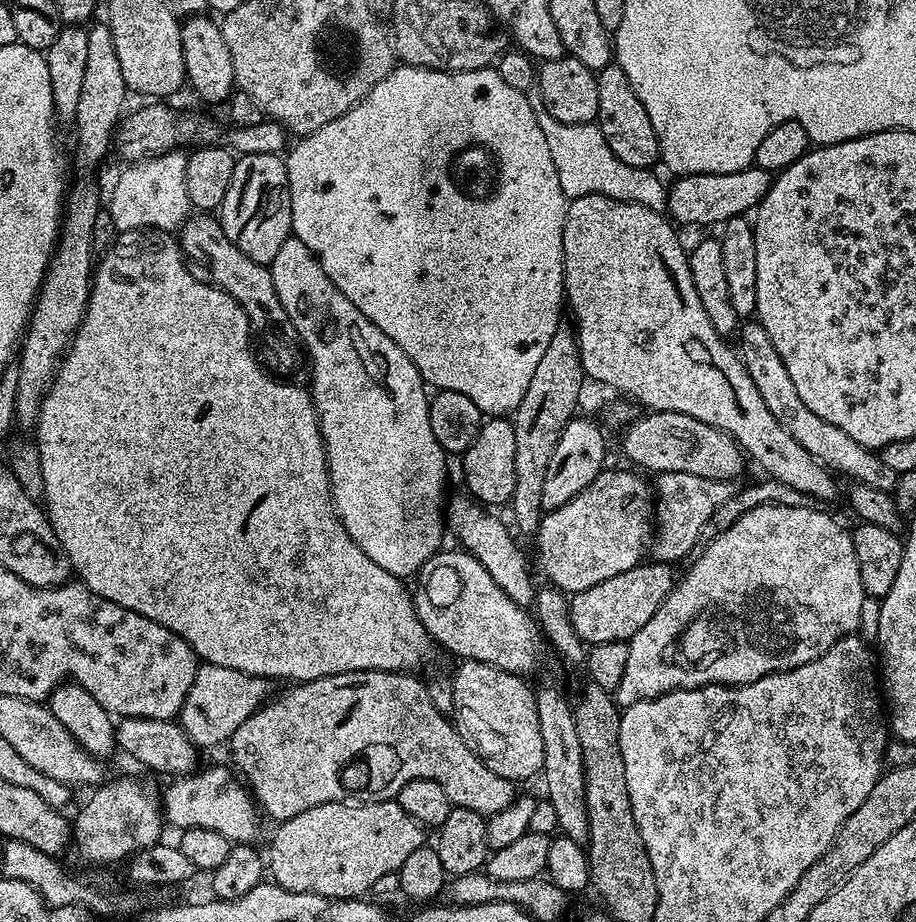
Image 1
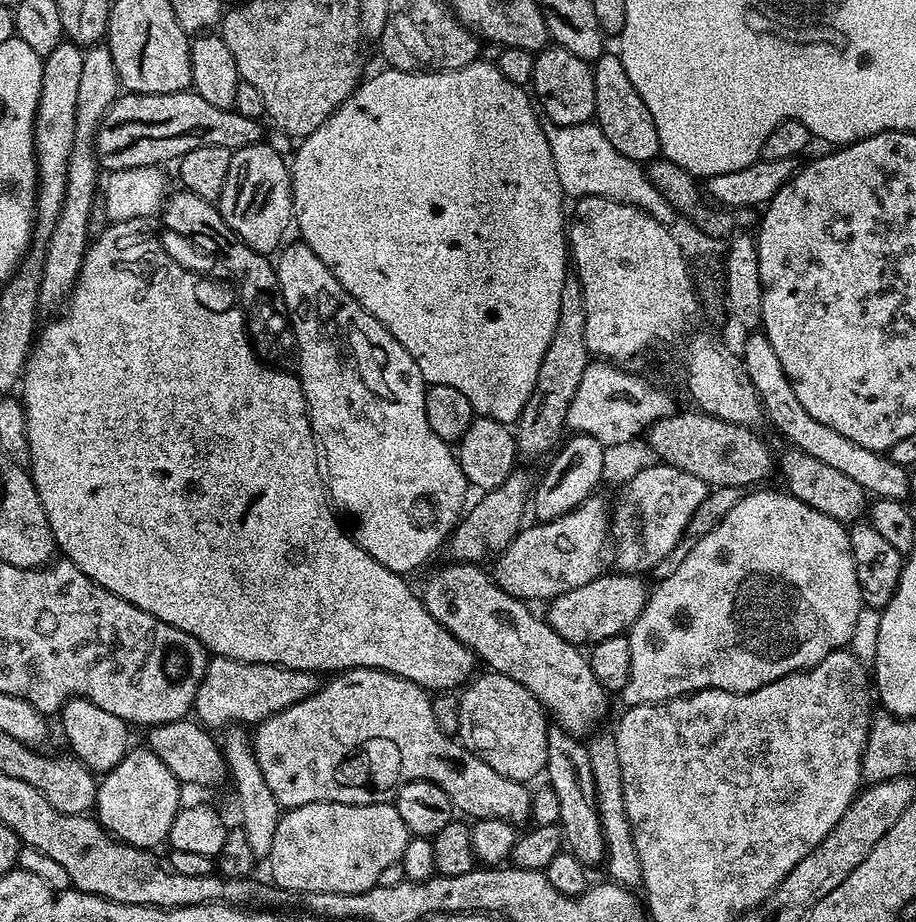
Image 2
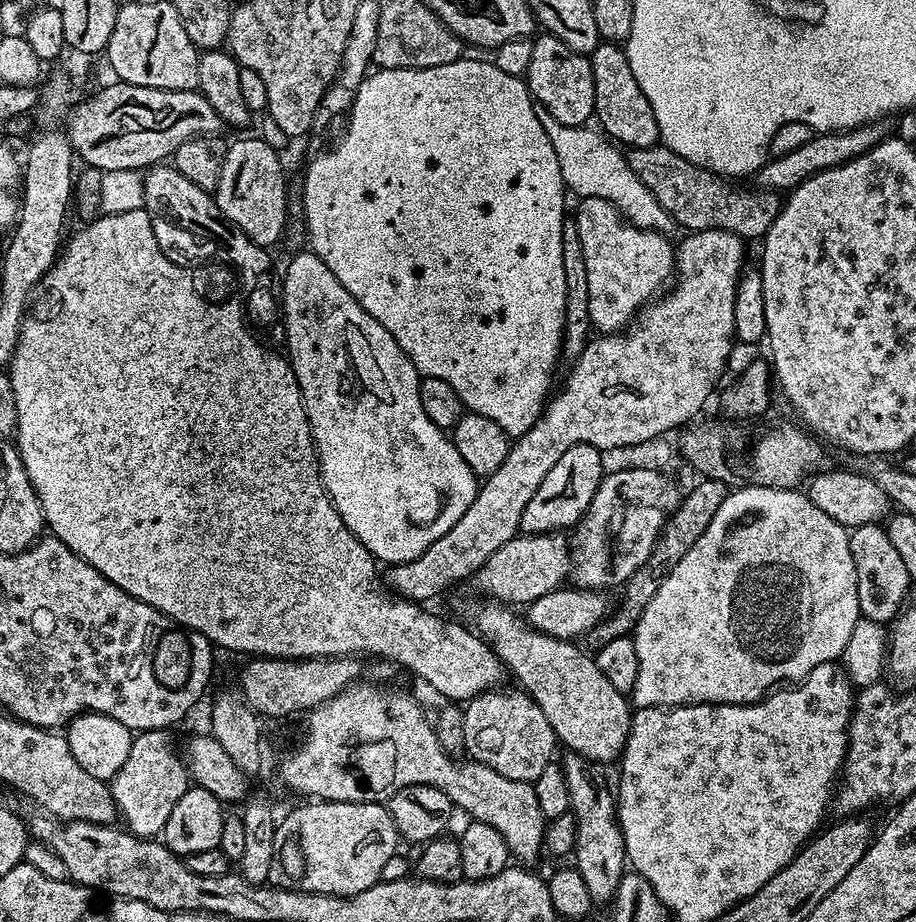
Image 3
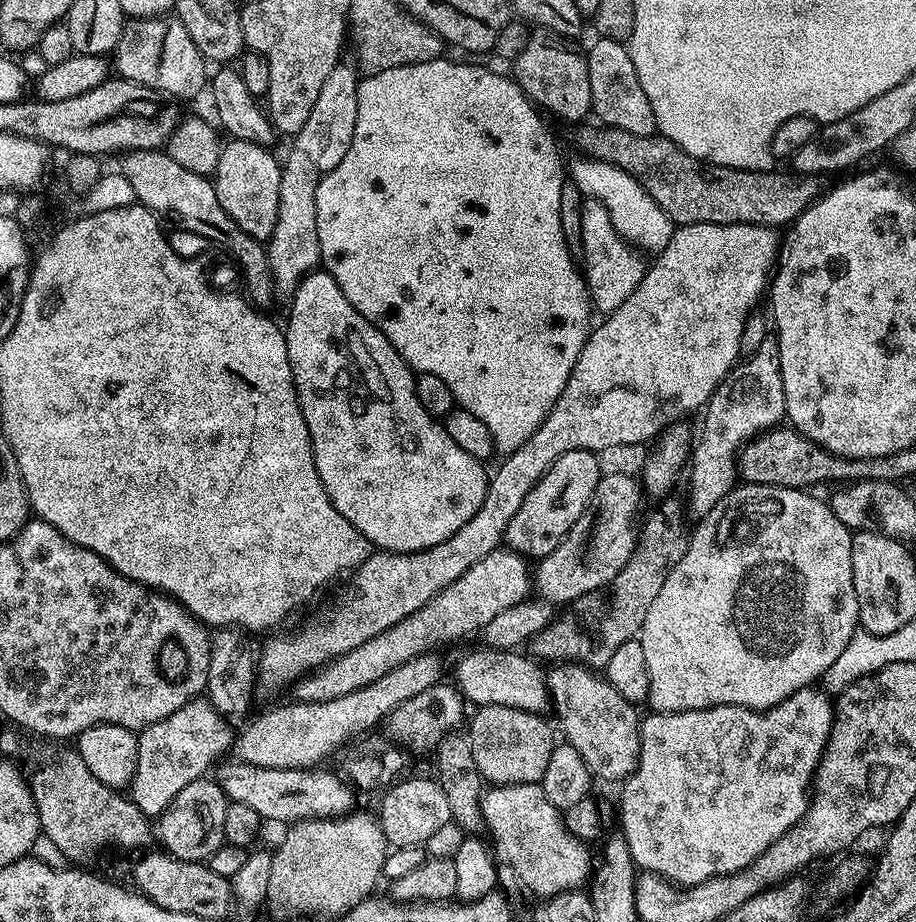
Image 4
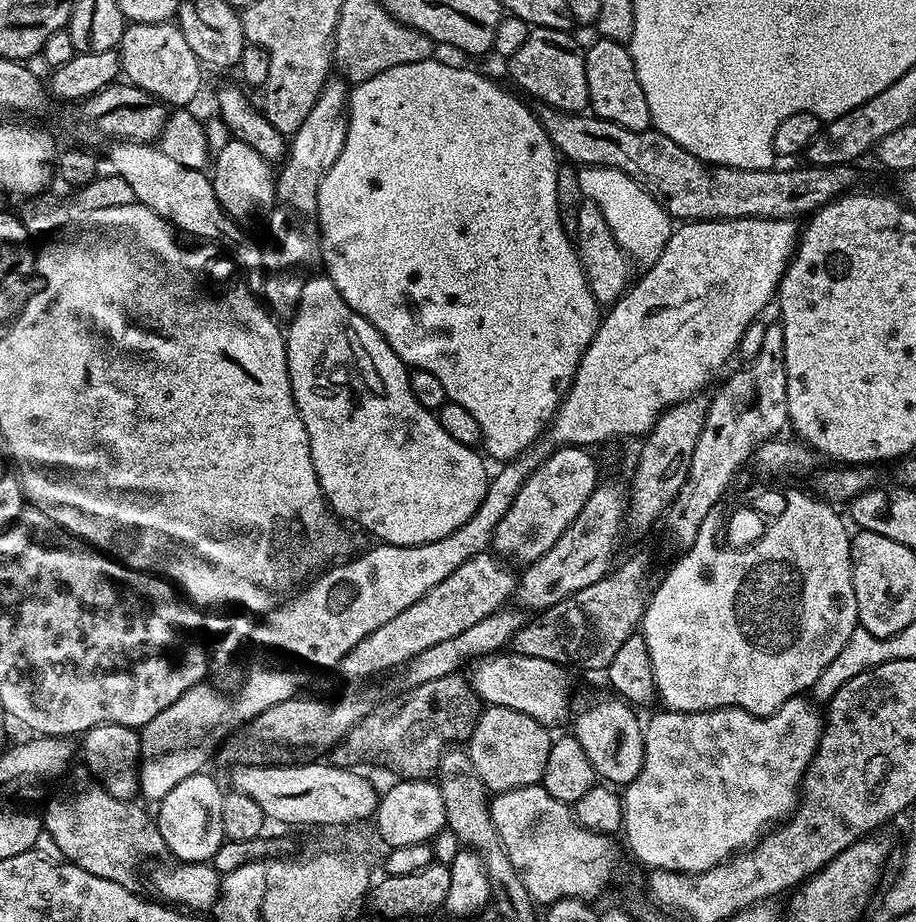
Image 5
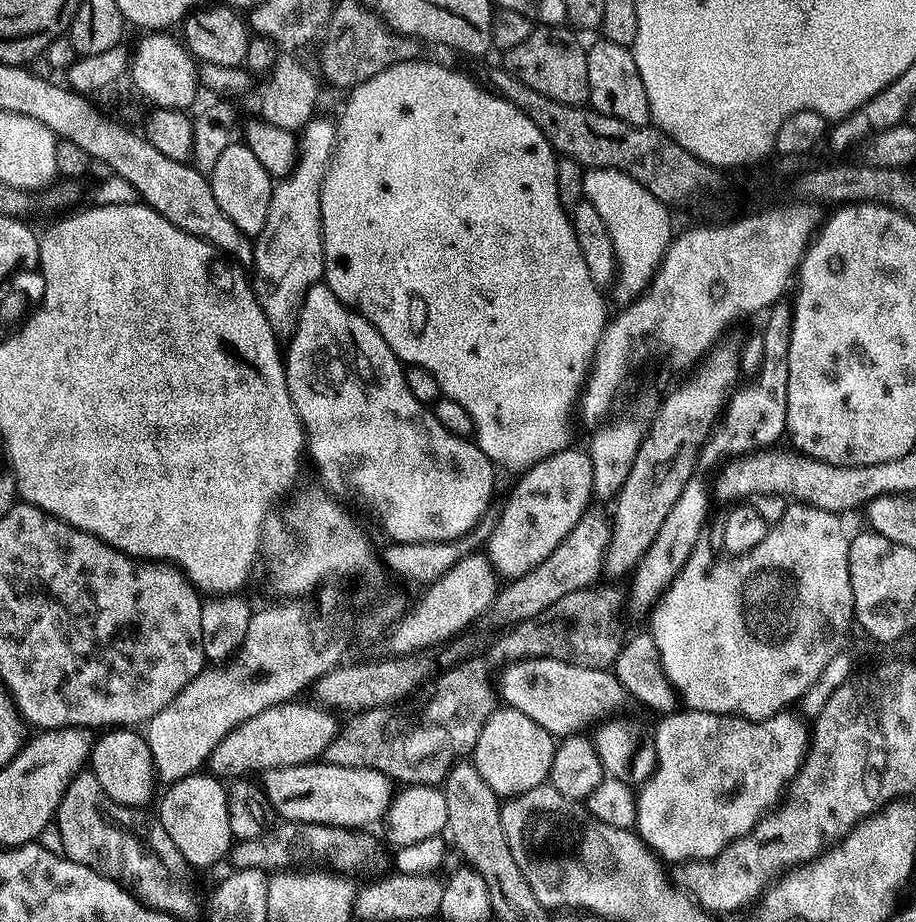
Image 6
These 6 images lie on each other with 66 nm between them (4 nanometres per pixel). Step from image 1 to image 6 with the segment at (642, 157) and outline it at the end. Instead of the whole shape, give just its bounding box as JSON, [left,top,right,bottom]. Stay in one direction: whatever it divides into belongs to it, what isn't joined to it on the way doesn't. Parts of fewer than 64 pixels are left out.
[587,38,652,127]

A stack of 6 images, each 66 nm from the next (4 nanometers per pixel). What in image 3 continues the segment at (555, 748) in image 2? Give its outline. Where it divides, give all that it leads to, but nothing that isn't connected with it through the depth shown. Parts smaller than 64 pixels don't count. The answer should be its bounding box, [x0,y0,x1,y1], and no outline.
[562,752,626,901]

